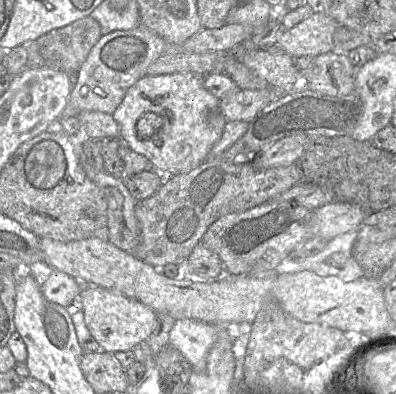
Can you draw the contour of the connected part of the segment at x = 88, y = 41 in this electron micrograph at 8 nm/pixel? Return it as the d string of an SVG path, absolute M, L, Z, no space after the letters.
M90 16L52 30L26 45L27 68L51 68L75 75L101 36L99 23Z

